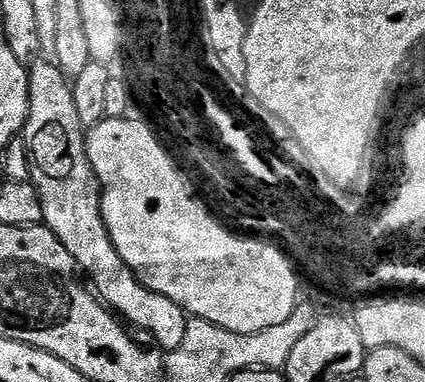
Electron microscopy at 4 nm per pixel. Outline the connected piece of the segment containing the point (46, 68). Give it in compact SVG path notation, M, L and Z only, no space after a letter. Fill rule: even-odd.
M34 60L28 66L29 110L25 119L23 136L27 147L27 159L29 160L29 180L33 182L41 200L43 224L53 232L55 239L59 239L59 243L63 243L63 247L67 247L71 259L77 264L78 270L87 278L88 284L95 290L96 296L122 322L128 323L134 330L136 330L135 328L142 329L147 336L153 337L154 343L158 345L154 346L158 350L168 351L179 347L186 331L187 314L181 306L176 305L171 299L151 292L137 278L137 274L131 271L131 267L127 267L127 263L123 263L119 251L115 251L115 243L111 243L111 235L103 223L101 185L97 181L97 176L85 150L87 133L79 119L79 111L75 111L75 99L73 98L70 78L66 77L61 72L60 65L52 60L49 60L50 62L41 60Z

